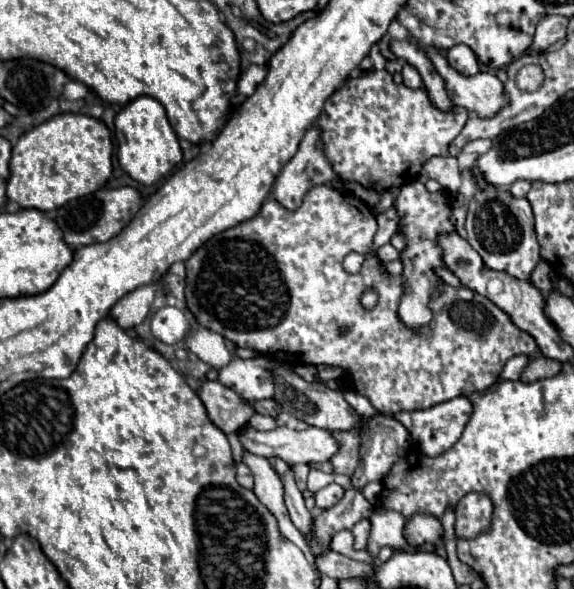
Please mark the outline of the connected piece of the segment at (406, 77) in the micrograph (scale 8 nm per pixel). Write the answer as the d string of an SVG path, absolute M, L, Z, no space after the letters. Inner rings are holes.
M403 64L403 84L407 88L421 88L423 86L423 80L421 80L421 76L419 76L415 66Z

